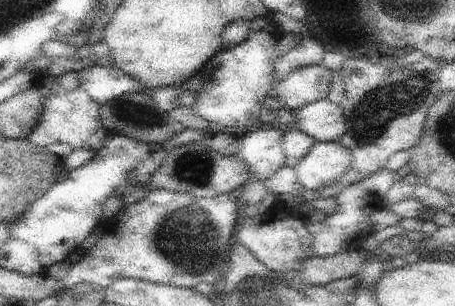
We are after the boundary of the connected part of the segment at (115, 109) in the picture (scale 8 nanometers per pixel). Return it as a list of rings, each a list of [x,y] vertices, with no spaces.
[[[129,92],[125,95],[111,99],[107,103],[101,105],[99,117],[103,123],[103,129],[112,135],[125,136],[135,141],[145,143],[158,143],[166,147],[168,143],[172,144],[172,137],[175,134],[181,133],[186,128],[169,112],[163,111],[158,103],[147,92]]]

